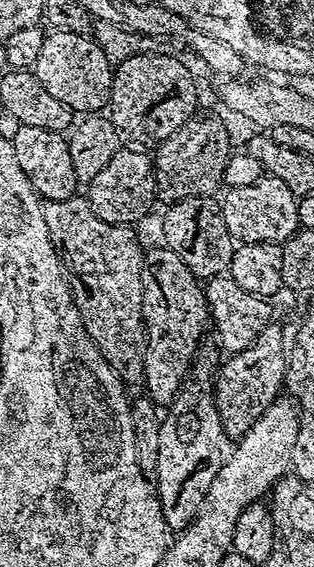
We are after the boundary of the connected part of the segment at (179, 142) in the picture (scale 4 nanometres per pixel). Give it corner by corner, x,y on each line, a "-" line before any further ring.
193,117
165,142
155,148
154,186
161,204
177,203
191,195
215,196
221,190
228,160
234,148
228,144
228,131
216,119

